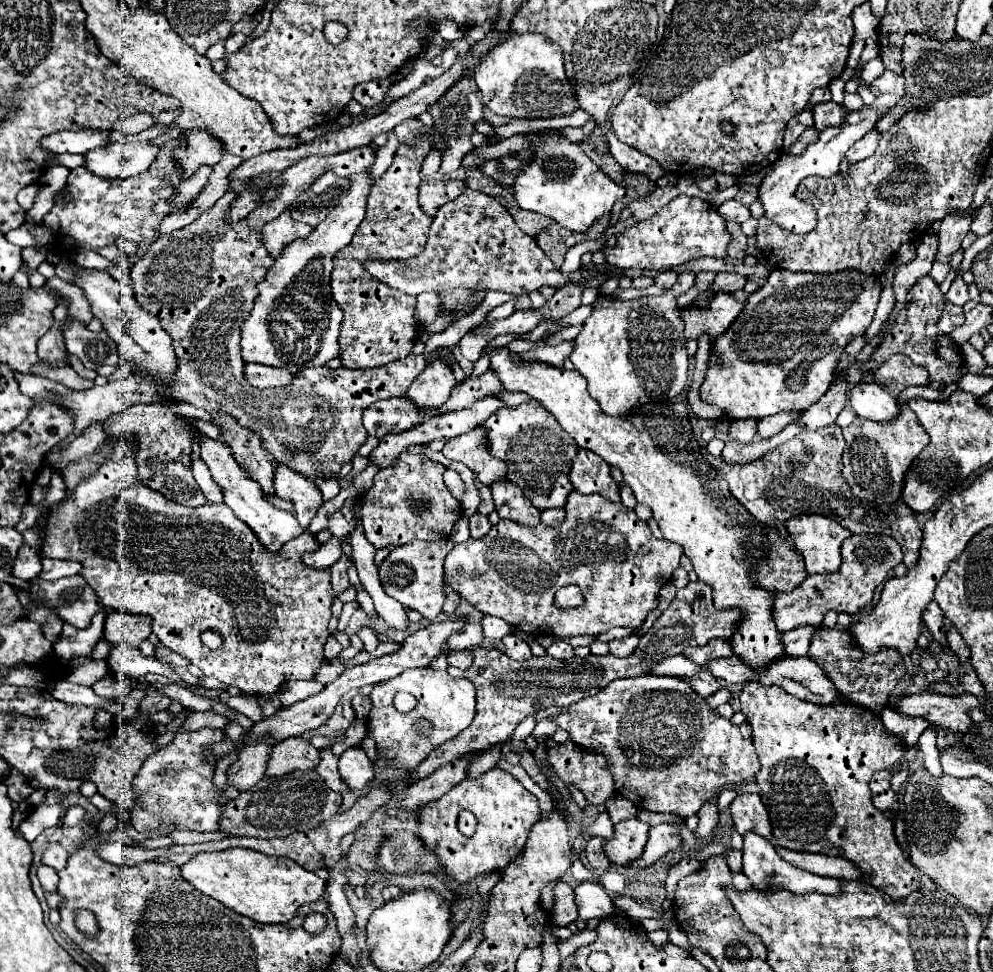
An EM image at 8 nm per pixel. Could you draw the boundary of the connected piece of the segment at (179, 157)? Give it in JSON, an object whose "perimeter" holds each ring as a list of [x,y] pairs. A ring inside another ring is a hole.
{"perimeter":[[[183,132],[181,148],[173,150],[173,162],[181,170],[177,176],[181,180],[191,178],[193,172],[199,170],[199,166],[215,166],[221,156],[223,148],[219,148],[219,140],[215,140],[211,134],[203,132]]]}

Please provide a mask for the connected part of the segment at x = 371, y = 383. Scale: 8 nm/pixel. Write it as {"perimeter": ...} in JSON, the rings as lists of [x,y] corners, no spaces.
{"perimeter":[[[361,146],[353,148],[335,156],[307,156],[299,160],[295,166],[287,168],[283,174],[279,174],[279,196],[273,202],[263,202],[259,208],[255,208],[247,218],[239,220],[237,224],[223,224],[225,212],[229,210],[231,200],[235,198],[233,192],[227,192],[223,198],[217,200],[213,208],[203,212],[193,224],[175,230],[171,234],[161,236],[149,246],[149,252],[131,268],[131,280],[133,290],[139,306],[147,310],[149,314],[157,316],[167,334],[173,338],[173,348],[177,352],[177,374],[173,376],[171,394],[181,400],[187,400],[193,406],[213,410],[219,414],[231,416],[241,428],[247,428],[261,438],[261,446],[281,464],[289,466],[291,470],[303,474],[307,478],[316,478],[319,472],[323,476],[339,472],[345,462],[351,462],[355,452],[361,444],[367,440],[367,430],[363,428],[361,416],[363,410],[385,398],[403,396],[409,388],[409,384],[423,372],[425,360],[419,354],[409,354],[403,360],[395,360],[391,364],[371,368],[371,370],[347,370],[347,368],[305,368],[303,372],[297,372],[295,380],[283,388],[273,390],[257,390],[247,384],[247,378],[243,376],[245,362],[239,354],[239,334],[241,324],[249,316],[253,302],[257,298],[257,284],[263,280],[267,270],[273,264],[271,254],[263,246],[261,228],[277,218],[281,212],[285,212],[293,200],[305,192],[323,172],[331,170],[337,176],[353,176],[357,172],[367,170],[375,162],[375,148],[373,146]]]}

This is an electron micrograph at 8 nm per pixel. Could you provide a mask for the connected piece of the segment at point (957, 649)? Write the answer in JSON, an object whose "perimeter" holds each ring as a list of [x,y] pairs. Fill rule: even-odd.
{"perimeter":[[[949,628],[947,630],[947,638],[949,638],[949,648],[957,654],[957,658],[959,660],[967,660],[969,658],[969,648],[967,648],[967,644],[965,644],[965,640],[959,636],[959,632],[957,632],[957,628]]]}

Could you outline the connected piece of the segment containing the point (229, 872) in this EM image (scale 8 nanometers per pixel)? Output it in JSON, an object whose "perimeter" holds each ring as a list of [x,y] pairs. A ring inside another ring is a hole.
{"perimeter":[[[247,848],[197,854],[181,866],[181,876],[205,896],[211,896],[237,914],[263,924],[289,922],[299,906],[319,900],[325,890],[325,880],[315,872],[299,868],[293,860],[265,856]]]}

